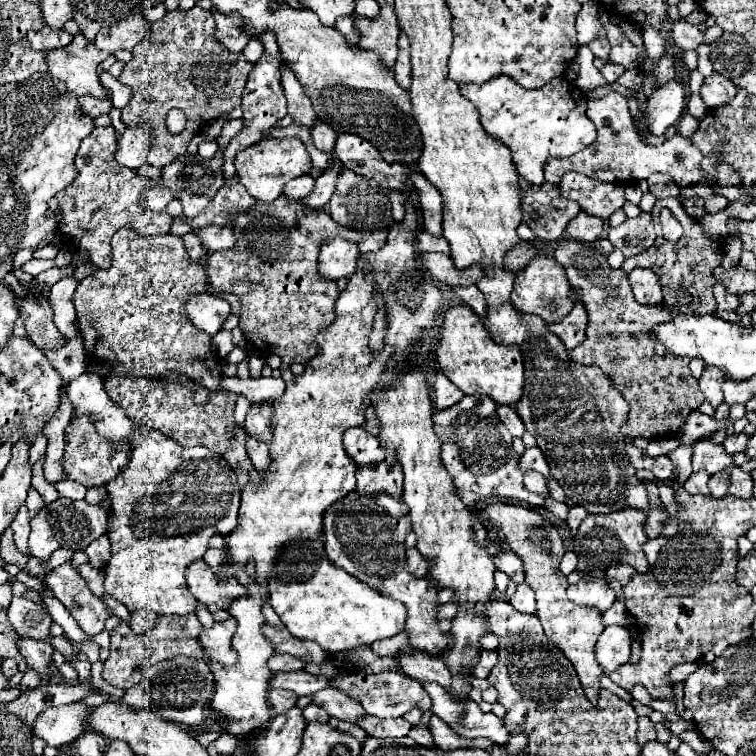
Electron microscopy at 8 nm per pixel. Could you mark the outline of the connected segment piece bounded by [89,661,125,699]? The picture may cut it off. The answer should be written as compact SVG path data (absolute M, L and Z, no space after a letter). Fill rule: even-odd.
M95 661L95 663L91 665L91 677L89 677L89 683L91 683L93 687L101 689L103 693L107 693L109 697L121 699L121 695L123 695L125 691L121 691L121 689L115 689L115 687L111 687L107 681L103 681L103 677L101 677L101 669L103 669L103 663L101 663L101 661Z

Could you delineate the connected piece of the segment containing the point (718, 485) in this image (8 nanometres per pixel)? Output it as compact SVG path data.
M725 471L717 473L717 475L711 475L709 479L709 491L713 493L713 497L725 497L729 495L729 475Z

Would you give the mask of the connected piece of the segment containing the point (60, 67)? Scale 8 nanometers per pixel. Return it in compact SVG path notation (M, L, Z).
M77 33L69 47L63 47L61 51L49 51L45 59L49 73L63 81L75 97L93 95L99 99L107 99L109 91L99 83L97 77L97 69L107 55L109 53L97 51L83 33Z

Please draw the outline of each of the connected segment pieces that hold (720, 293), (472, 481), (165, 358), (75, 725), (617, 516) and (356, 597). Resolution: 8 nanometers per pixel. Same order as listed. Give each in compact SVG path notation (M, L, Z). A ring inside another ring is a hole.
M719 283L715 285L713 293L715 293L715 301L717 301L717 309L715 309L715 311L721 311L721 309L731 309L731 311L735 311L735 309L739 307L739 299L737 299L735 295L727 293Z
M465 395L453 407L433 413L433 429L441 441L441 463L453 477L455 487L467 507L485 497L509 497L527 505L541 507L545 499L531 493L523 485L523 473L519 469L519 455L511 449L513 437L499 421L497 403L483 395ZM471 491L471 495L467 495Z
M119 229L113 239L113 263L109 269L97 269L93 275L85 277L73 295L73 305L77 311L77 325L79 335L83 339L83 349L89 363L101 363L109 367L107 377L145 377L153 381L163 381L167 373L181 371L191 379L197 379L213 393L227 393L221 383L225 375L219 369L217 353L211 353L211 337L197 329L185 315L181 315L181 305L189 295L197 291L205 291L205 267L201 263L189 261L183 243L177 235L157 235L157 237L143 237L137 235L133 229Z
M85 703L49 707L49 711L43 711L37 717L33 733L41 737L47 745L61 747L65 743L71 743L85 731L85 725L89 723L89 713L91 709Z
M623 507L621 511L613 511L607 515L589 513L587 519L577 529L577 535L571 537L571 541L567 539L567 551L573 549L579 555L581 571L605 571L609 567L627 563L637 573L645 573L647 559L643 553L643 543L649 537L643 529L643 523L645 523L645 513L641 509L633 509L633 507Z
M297 539L287 543L277 563L275 577L269 579L269 603L291 635L317 641L329 653L349 651L391 637L405 627L405 605L369 589L353 575L329 565L321 541Z

